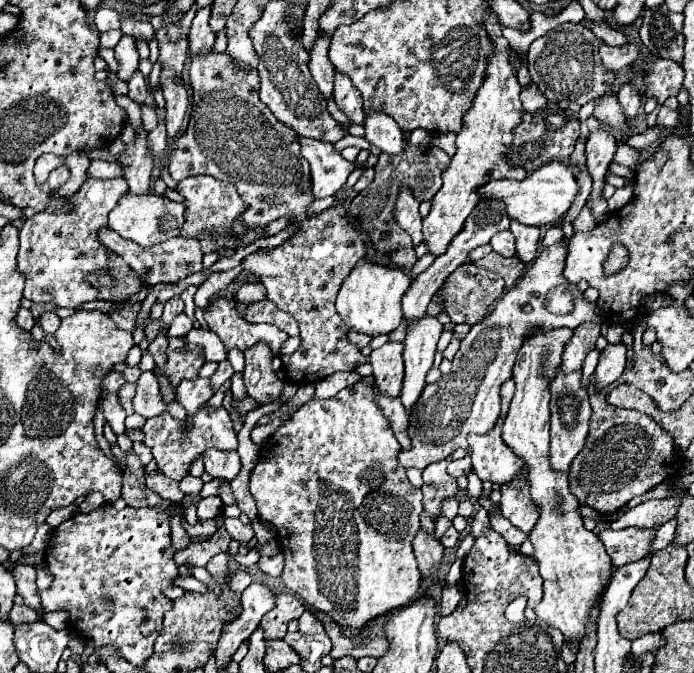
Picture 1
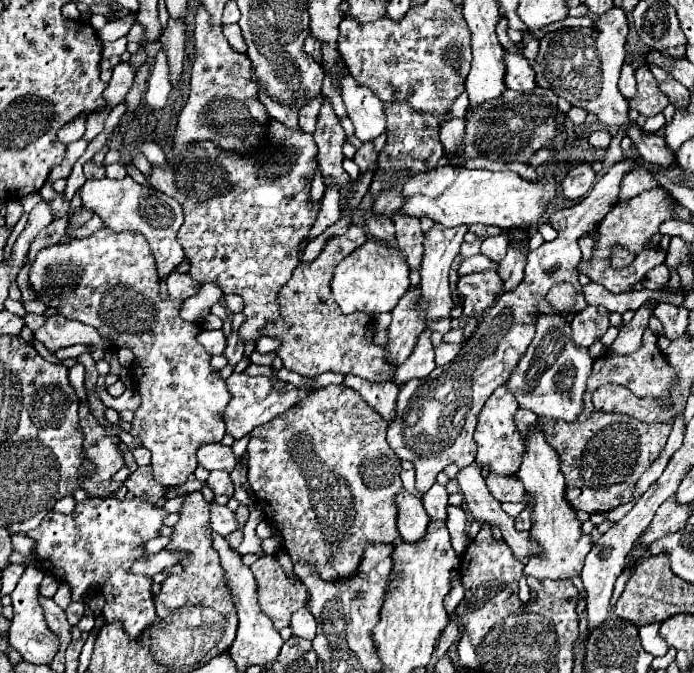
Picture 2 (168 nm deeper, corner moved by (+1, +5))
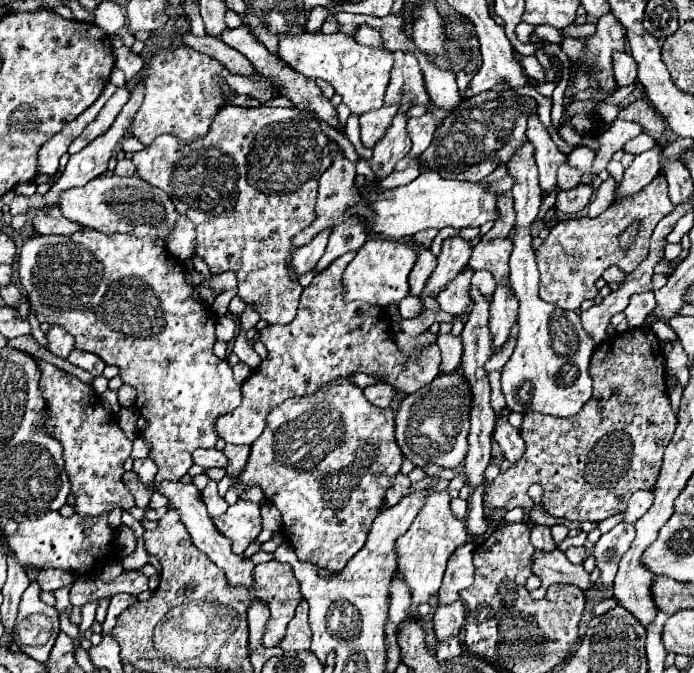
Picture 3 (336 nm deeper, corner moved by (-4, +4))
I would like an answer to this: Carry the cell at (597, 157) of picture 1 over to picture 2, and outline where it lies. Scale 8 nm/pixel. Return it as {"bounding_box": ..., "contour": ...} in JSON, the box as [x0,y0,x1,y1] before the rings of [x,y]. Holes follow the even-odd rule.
{"bounding_box":[560,163,596,199],"contour":[[[582,163],[574,167],[560,183],[564,199],[582,199],[594,185],[594,179],[596,173],[592,171],[592,163]]]}

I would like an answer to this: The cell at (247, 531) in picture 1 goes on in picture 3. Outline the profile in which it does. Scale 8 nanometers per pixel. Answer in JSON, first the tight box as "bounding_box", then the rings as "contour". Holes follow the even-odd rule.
{"bounding_box":[201,480,229,518],"contour":[[[209,480],[207,488],[205,488],[201,494],[203,494],[205,506],[207,506],[207,512],[209,512],[211,518],[217,518],[219,514],[223,514],[223,512],[229,508],[229,504],[219,496],[219,492],[217,492],[217,482],[215,482],[215,480]]]}

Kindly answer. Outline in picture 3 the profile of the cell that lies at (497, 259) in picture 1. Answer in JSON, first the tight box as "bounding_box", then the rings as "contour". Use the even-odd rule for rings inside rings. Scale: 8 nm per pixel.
{"bounding_box":[437,266,475,316],"contour":[[[469,266],[437,296],[437,304],[443,312],[455,314],[455,316],[463,316],[469,310],[471,304],[471,296],[469,296],[469,288],[471,288],[471,276],[475,274],[475,270],[471,270]]]}

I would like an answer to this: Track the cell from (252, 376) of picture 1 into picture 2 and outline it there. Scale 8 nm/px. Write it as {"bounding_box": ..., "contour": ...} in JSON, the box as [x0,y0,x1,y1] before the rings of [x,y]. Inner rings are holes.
{"bounding_box":[146,117,320,341],"contour":[[[268,117],[266,145],[258,145],[258,149],[248,155],[222,149],[212,141],[190,143],[180,153],[174,153],[172,141],[158,141],[158,145],[164,151],[168,169],[152,165],[152,171],[146,175],[146,179],[154,189],[170,195],[182,205],[184,225],[178,231],[178,241],[192,265],[192,279],[198,283],[220,283],[224,295],[242,295],[242,313],[246,315],[246,323],[240,327],[238,335],[244,341],[260,339],[260,329],[266,323],[280,319],[278,293],[298,267],[298,245],[308,237],[308,231],[320,211],[320,203],[314,203],[310,197],[310,185],[318,167],[318,147],[312,135],[304,133],[302,129],[292,131],[280,125],[280,121]]]}

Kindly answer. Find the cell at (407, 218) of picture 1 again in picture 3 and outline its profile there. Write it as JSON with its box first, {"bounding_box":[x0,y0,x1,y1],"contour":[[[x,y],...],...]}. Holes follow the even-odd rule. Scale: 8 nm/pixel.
{"bounding_box":[409,238,437,296],"contour":[[[413,238],[409,240],[409,244],[417,250],[417,262],[409,274],[409,286],[411,286],[411,294],[413,296],[419,296],[427,278],[431,276],[431,272],[435,270],[435,264],[437,264],[437,258],[433,256],[433,252],[429,248],[423,248],[419,246],[419,242],[415,242]]]}

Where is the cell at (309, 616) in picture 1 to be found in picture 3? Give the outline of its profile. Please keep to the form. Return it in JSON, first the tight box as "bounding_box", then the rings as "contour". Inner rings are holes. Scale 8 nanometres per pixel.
{"bounding_box":[279,602,311,650],"contour":[[[301,602],[297,606],[293,620],[287,626],[287,634],[279,644],[283,650],[307,650],[311,646],[311,628],[307,620],[307,610],[309,610],[307,602]]]}

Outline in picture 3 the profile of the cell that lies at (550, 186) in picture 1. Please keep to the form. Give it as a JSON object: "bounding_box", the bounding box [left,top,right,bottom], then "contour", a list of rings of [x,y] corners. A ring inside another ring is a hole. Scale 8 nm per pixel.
{"bounding_box":[355,158,501,238],"contour":[[[359,158],[355,164],[356,173],[365,176],[363,196],[375,210],[377,218],[375,222],[369,222],[369,230],[375,234],[383,234],[389,238],[405,238],[413,236],[415,232],[425,230],[425,228],[445,228],[453,226],[457,230],[467,228],[467,226],[481,226],[485,222],[497,222],[501,212],[497,206],[499,194],[489,190],[487,182],[463,182],[463,180],[447,180],[441,178],[439,172],[429,170],[419,174],[413,182],[388,190],[377,190],[377,184],[368,193],[367,186],[375,180],[375,174],[370,164]]]}

